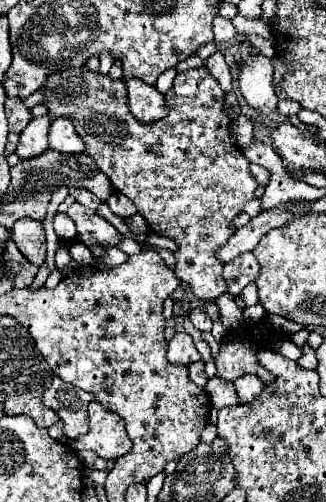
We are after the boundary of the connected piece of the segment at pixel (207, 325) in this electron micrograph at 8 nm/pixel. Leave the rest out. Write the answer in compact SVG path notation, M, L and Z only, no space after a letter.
M196 306L196 308L190 310L190 320L192 320L192 324L194 324L198 330L202 330L202 332L210 332L210 330L212 330L212 320L210 320L210 316L204 312L202 306Z

